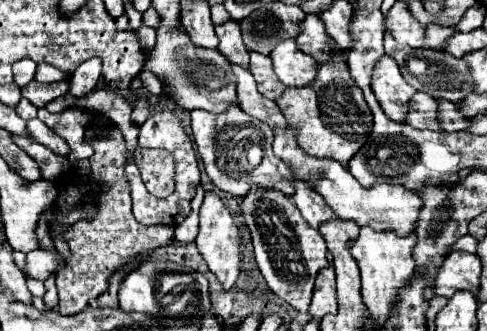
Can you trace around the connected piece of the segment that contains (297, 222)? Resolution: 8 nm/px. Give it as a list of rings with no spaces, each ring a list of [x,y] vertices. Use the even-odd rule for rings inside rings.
[[[251,189],[243,197],[243,215],[251,231],[257,267],[265,277],[269,289],[291,307],[305,313],[311,303],[315,275],[321,269],[329,267],[327,243],[323,235],[317,233],[317,229],[305,225],[305,219],[301,217],[301,213],[297,213],[293,201],[277,191]]]

